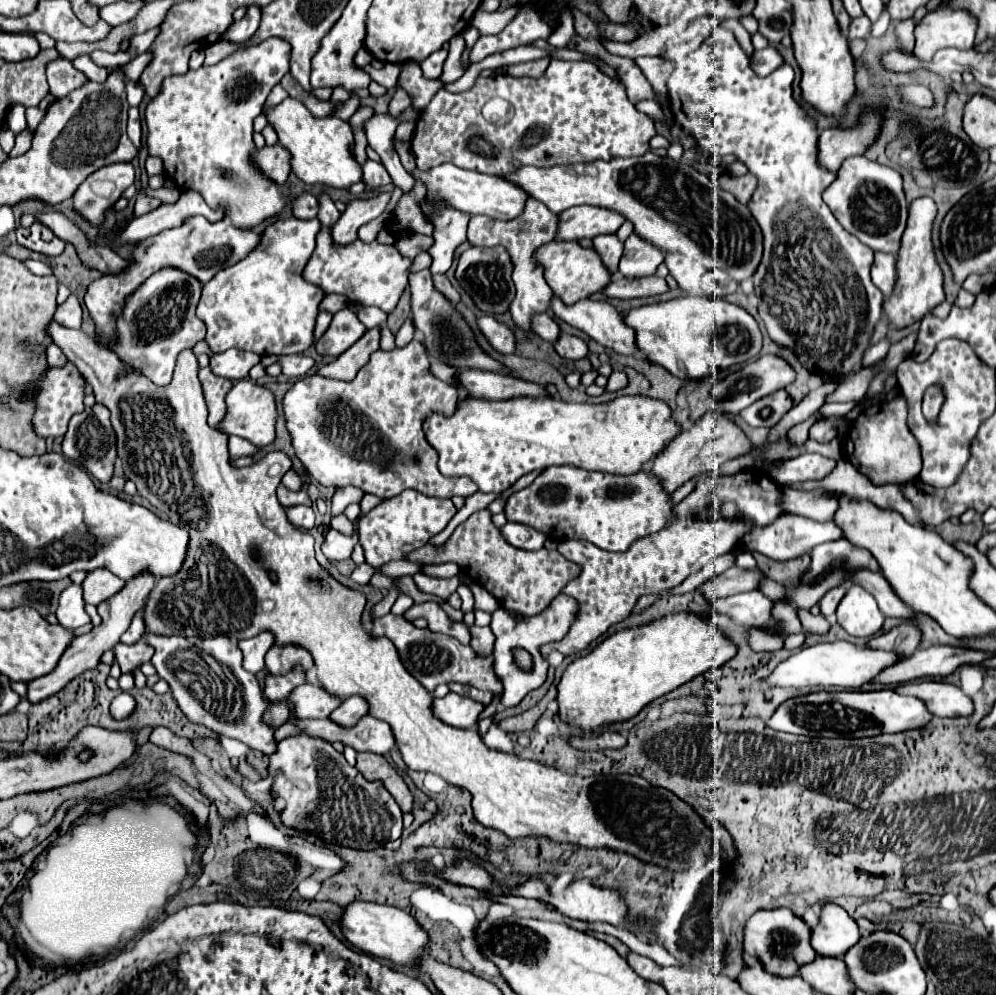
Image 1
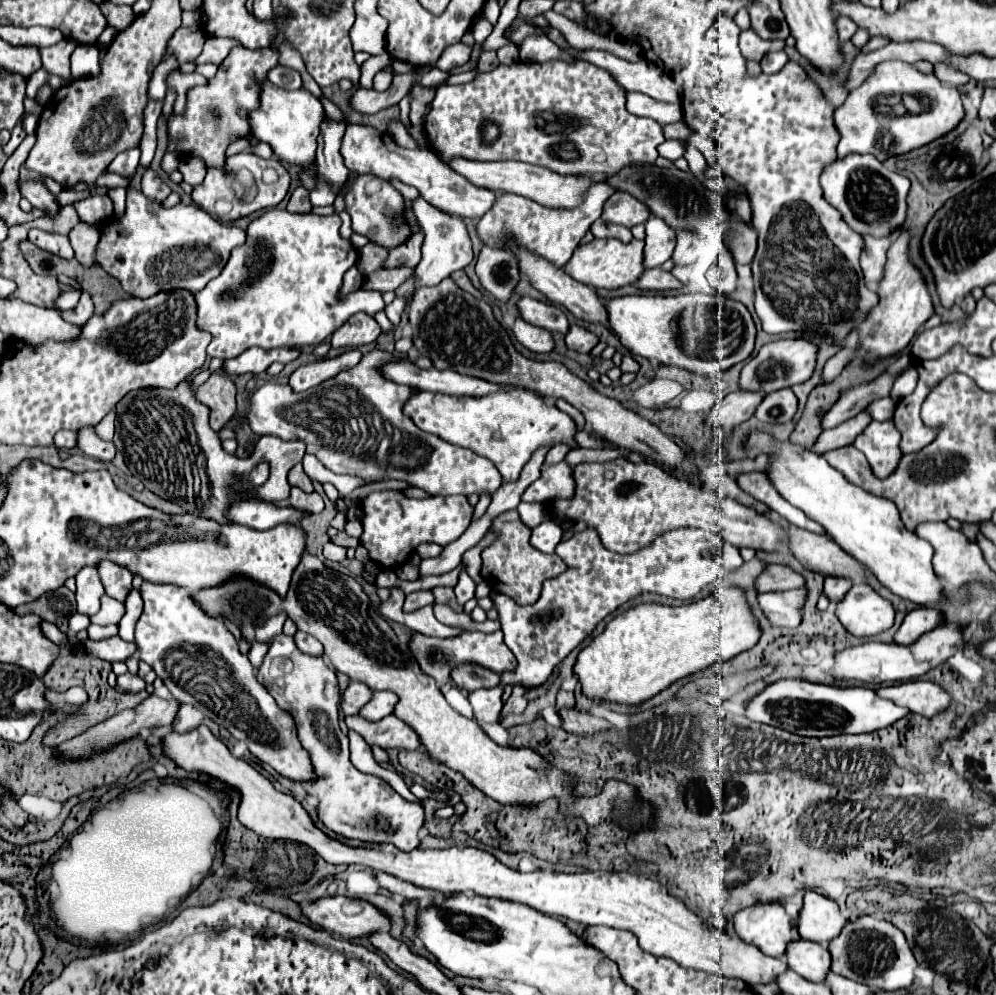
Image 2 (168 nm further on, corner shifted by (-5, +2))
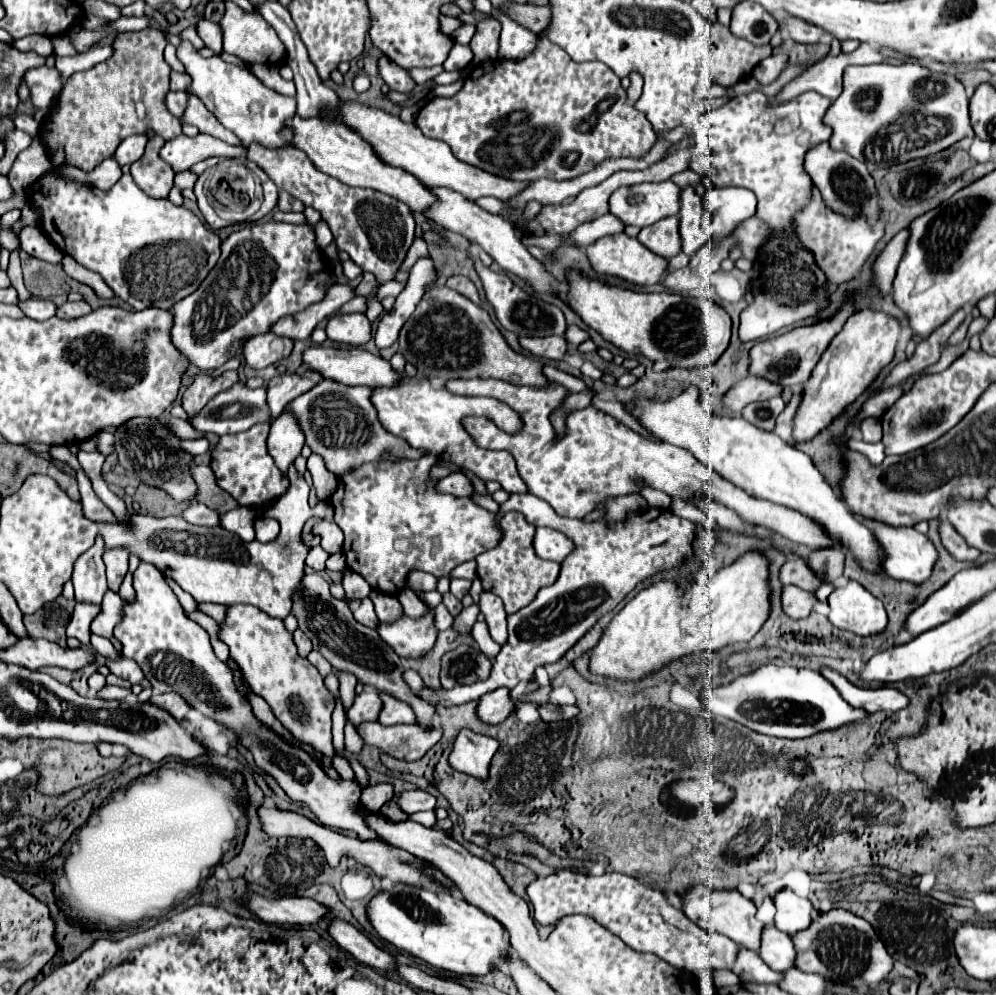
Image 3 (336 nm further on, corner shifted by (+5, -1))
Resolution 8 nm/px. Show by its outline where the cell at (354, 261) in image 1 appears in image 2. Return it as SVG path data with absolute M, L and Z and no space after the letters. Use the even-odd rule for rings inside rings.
M324 118L320 124L316 166L318 166L318 186L310 192L312 206L330 206L334 204L336 190L348 180L348 168L340 156L340 140L344 136L346 122Z

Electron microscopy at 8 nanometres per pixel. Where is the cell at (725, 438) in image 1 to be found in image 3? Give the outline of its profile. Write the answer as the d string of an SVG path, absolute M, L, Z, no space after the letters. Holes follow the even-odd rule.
M746 377L738 381L726 395L724 395L724 407L732 411L734 415L740 415L740 411L754 401L764 401L780 395L782 387L776 383L770 383L760 377Z

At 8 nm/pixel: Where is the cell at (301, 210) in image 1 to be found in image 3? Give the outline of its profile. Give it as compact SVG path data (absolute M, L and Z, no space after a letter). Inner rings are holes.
M280 191L278 209L280 209L280 211L304 211L304 205L302 205L298 199L294 199L292 195L288 195L286 191Z

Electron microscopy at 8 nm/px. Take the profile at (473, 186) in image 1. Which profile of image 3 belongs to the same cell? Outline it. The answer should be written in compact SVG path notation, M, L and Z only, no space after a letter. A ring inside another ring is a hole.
M294 115L288 125L294 127L294 145L306 151L306 155L322 173L328 173L350 187L368 187L396 197L404 201L414 213L424 213L436 201L436 195L432 195L432 191L424 183L420 183L414 175L408 175L408 171L404 171L402 167L384 163L374 153L376 149L360 133L352 131L344 123L324 123L320 119L300 119L298 115Z

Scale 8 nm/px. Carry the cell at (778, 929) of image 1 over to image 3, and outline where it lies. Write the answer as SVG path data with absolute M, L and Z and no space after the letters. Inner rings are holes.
M696 885L690 893L682 897L682 901L684 901L684 913L700 927L712 933L726 935L732 941L736 941L740 947L746 947L752 951L760 949L760 935L762 935L764 923L756 919L756 905L744 895L740 895L738 891L712 891L706 885Z

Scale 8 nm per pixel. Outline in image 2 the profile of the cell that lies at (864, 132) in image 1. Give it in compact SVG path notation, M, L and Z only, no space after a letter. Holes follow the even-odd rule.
M882 62L876 64L874 72L864 80L864 84L850 92L848 100L836 108L834 122L840 132L838 156L852 152L872 154L880 162L890 156L906 154L916 148L926 146L952 132L966 116L960 92L956 88L944 86L934 74L922 74L912 64L906 62ZM900 96L914 96L920 102L920 112L900 112L896 110L896 100Z

